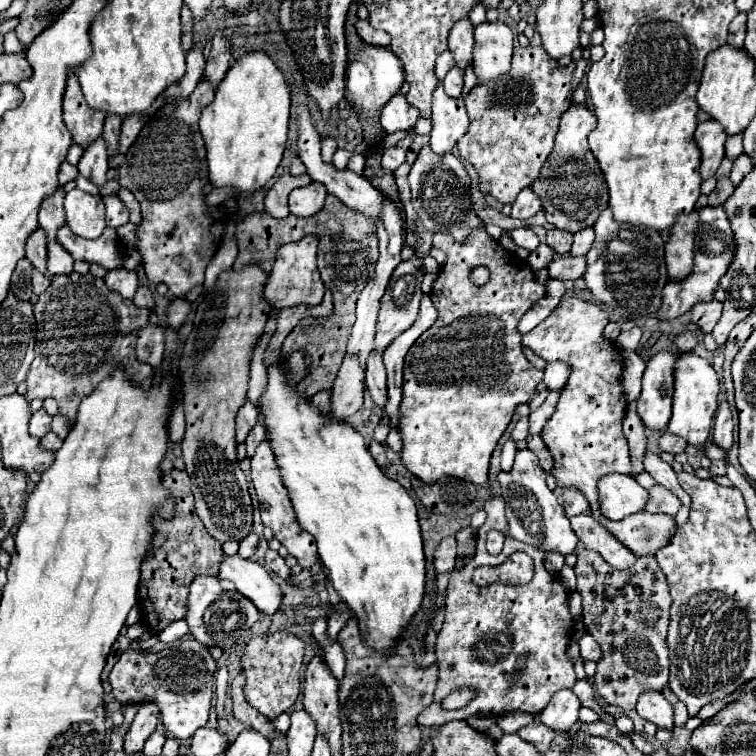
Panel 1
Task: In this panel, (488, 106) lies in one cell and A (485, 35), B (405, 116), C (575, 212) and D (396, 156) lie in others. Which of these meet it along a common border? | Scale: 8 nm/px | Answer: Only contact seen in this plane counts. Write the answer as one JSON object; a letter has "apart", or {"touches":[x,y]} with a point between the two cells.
{"A":{"touches":[501,74]},"B":"apart","C":{"touches":[553,143]},"D":"apart"}

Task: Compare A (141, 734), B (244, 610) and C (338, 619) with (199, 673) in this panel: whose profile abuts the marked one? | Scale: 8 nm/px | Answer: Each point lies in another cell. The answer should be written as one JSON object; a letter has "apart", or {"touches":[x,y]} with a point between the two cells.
{"A":{"touches":[154,702]},"B":{"touches":[201,642]},"C":"apart"}

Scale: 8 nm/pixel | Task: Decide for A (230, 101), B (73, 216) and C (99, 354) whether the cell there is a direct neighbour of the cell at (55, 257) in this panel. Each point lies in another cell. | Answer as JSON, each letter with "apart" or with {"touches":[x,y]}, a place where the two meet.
{"A":"apart","B":"apart","C":{"touches":[62,273]}}

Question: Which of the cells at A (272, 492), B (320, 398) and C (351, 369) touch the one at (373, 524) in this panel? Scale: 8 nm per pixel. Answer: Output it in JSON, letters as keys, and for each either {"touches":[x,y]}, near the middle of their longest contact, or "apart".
{"A":{"touches":[291,502]},"B":{"touches":[317,407]},"C":{"touches":[337,418]}}

